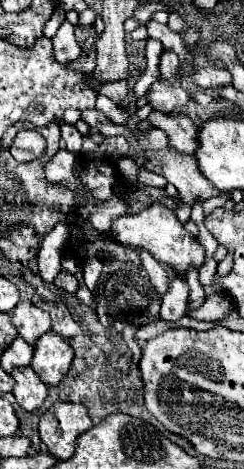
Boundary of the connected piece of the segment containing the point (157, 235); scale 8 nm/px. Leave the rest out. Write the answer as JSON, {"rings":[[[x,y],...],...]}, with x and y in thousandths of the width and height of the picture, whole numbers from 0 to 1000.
{"rings":[[[615,437],[566,458],[500,458],[459,475],[459,505],[484,510],[500,522],[541,522],[598,531],[648,561],[689,565],[713,574],[730,586],[762,586],[779,569],[820,574],[844,552],[836,527],[754,488],[754,480],[721,467],[705,450],[689,450],[664,437]]]}

